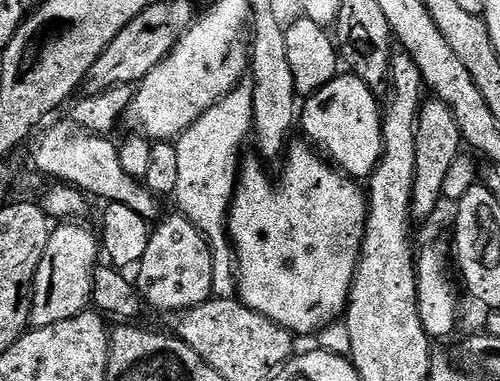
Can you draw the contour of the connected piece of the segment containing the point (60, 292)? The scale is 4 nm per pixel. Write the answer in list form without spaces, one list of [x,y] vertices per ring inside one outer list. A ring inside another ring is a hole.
[[[71,220],[52,229],[45,256],[35,273],[35,284],[31,292],[32,327],[61,324],[73,316],[84,313],[92,301],[92,286],[97,263],[101,258],[101,242],[87,226],[78,226]]]

